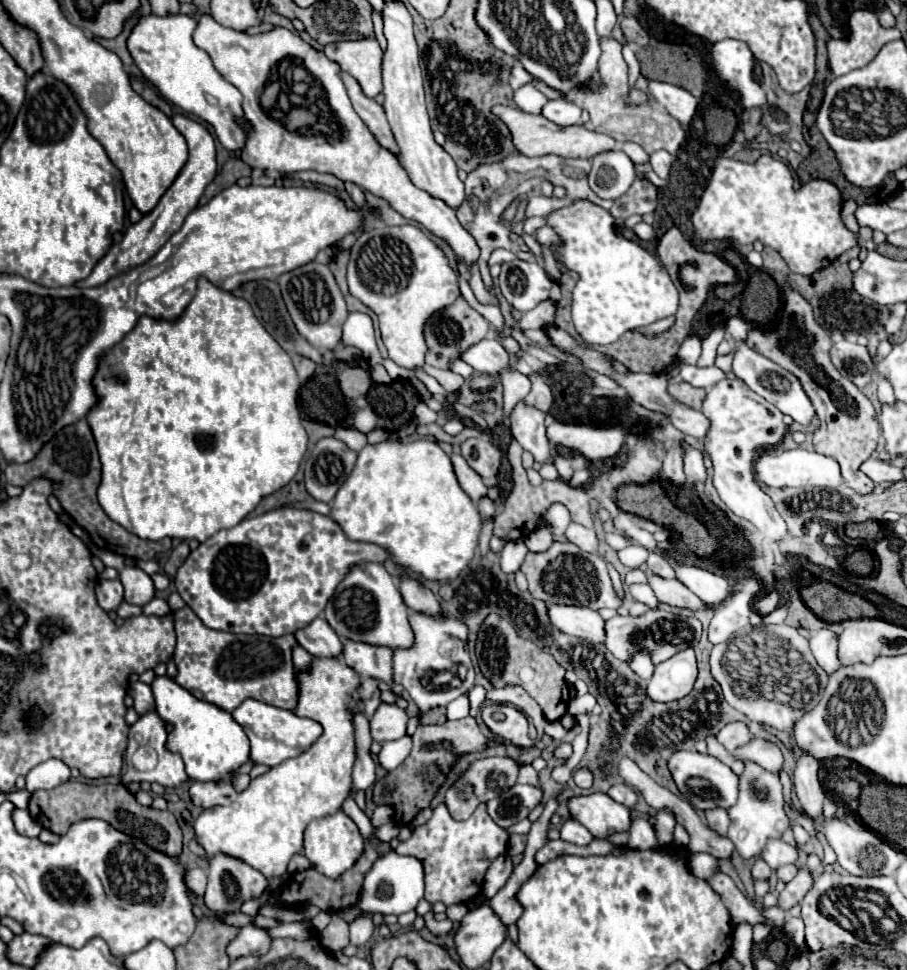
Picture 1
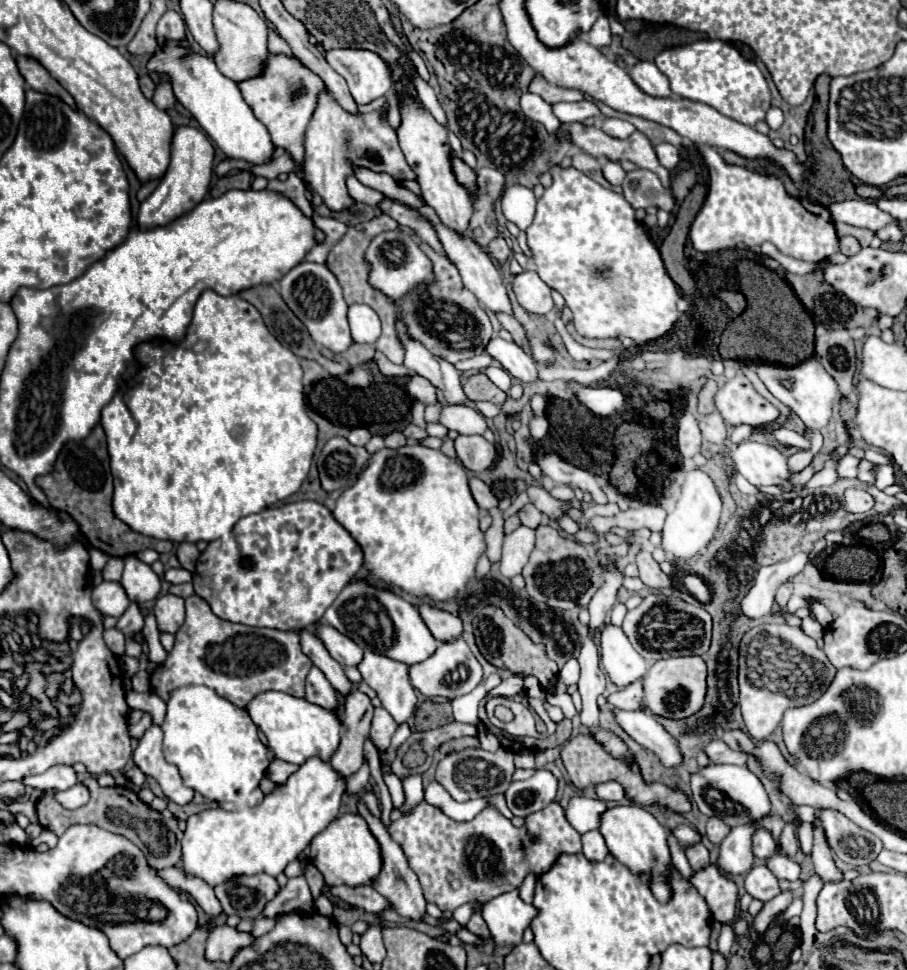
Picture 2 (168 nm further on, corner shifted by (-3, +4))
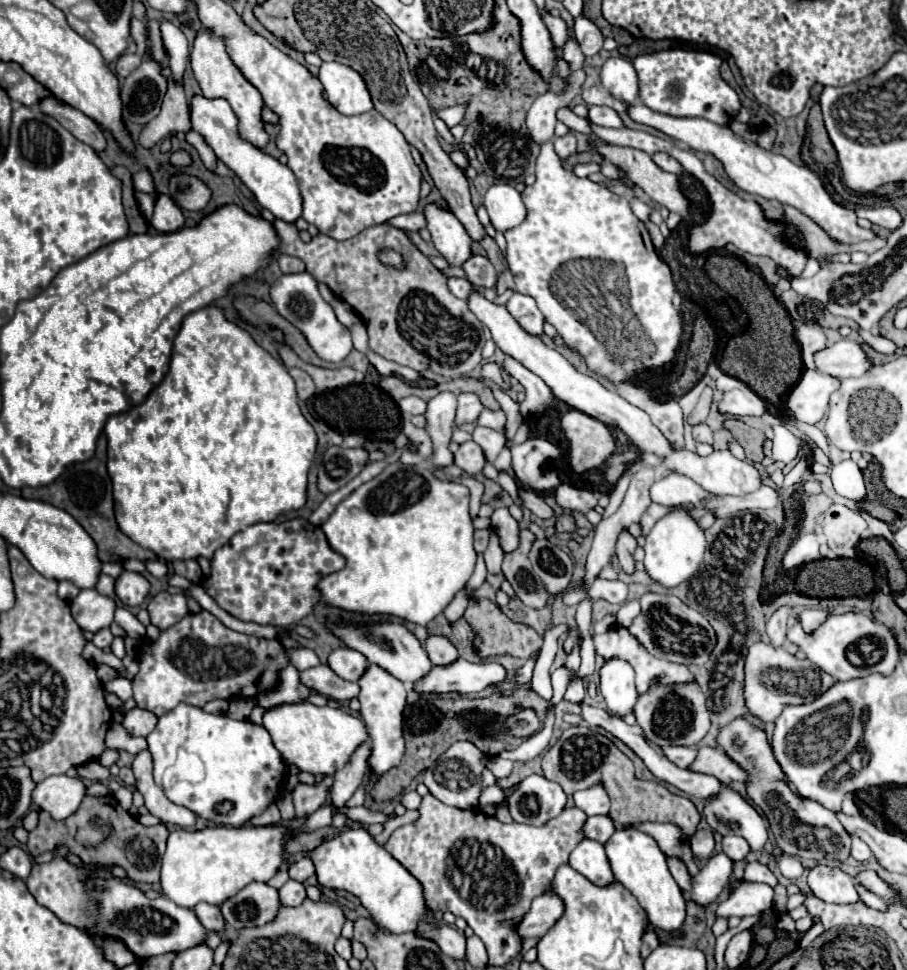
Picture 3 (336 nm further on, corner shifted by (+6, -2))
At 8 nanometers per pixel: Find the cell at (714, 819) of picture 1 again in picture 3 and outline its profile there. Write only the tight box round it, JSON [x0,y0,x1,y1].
[691,830,715,860]

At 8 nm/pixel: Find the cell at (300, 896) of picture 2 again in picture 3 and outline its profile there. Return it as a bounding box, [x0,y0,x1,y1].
[279,880,305,906]

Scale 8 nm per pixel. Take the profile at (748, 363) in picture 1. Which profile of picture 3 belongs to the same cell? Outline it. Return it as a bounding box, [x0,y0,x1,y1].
[785,370,837,424]

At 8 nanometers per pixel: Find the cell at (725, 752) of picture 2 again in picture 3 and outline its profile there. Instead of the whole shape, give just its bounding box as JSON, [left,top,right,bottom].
[663,746,695,768]

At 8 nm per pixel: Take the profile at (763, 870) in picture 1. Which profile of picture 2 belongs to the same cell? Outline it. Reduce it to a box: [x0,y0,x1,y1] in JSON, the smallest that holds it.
[746,864,780,902]

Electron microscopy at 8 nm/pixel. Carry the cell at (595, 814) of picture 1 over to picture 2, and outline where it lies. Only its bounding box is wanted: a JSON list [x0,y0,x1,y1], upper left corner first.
[600,804,670,902]

